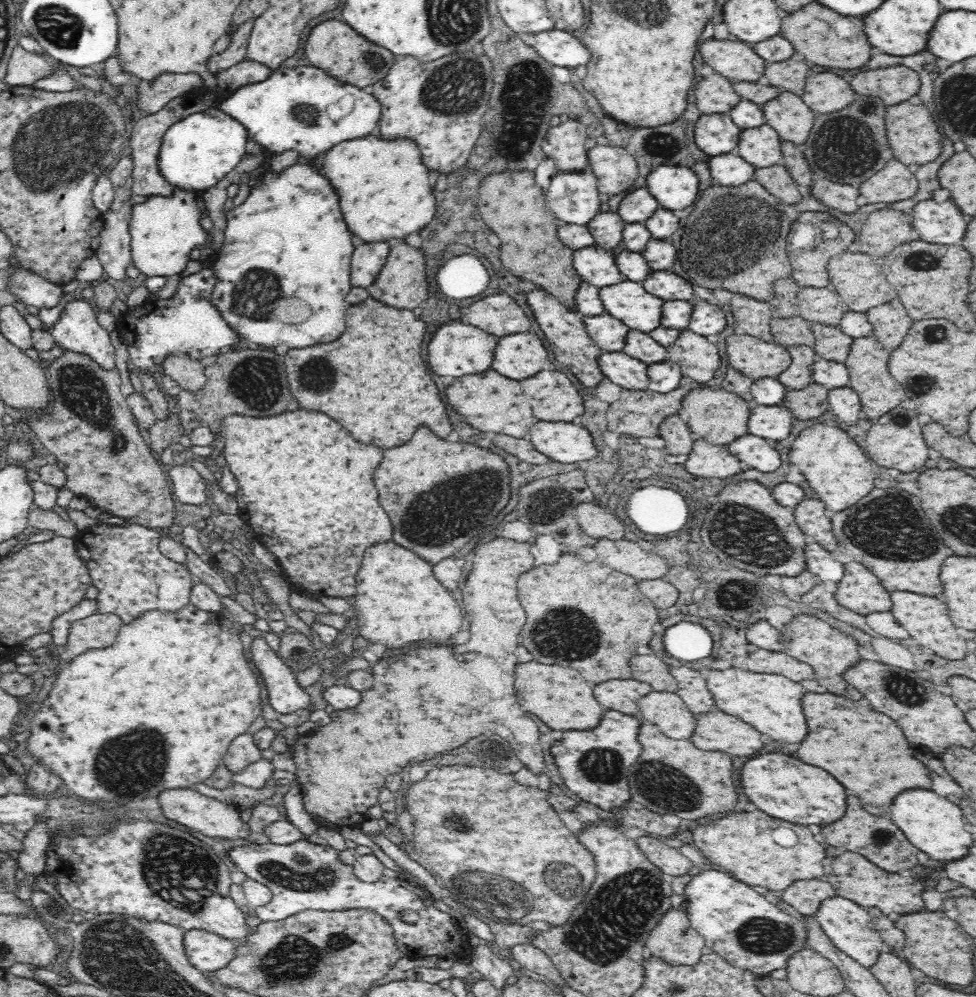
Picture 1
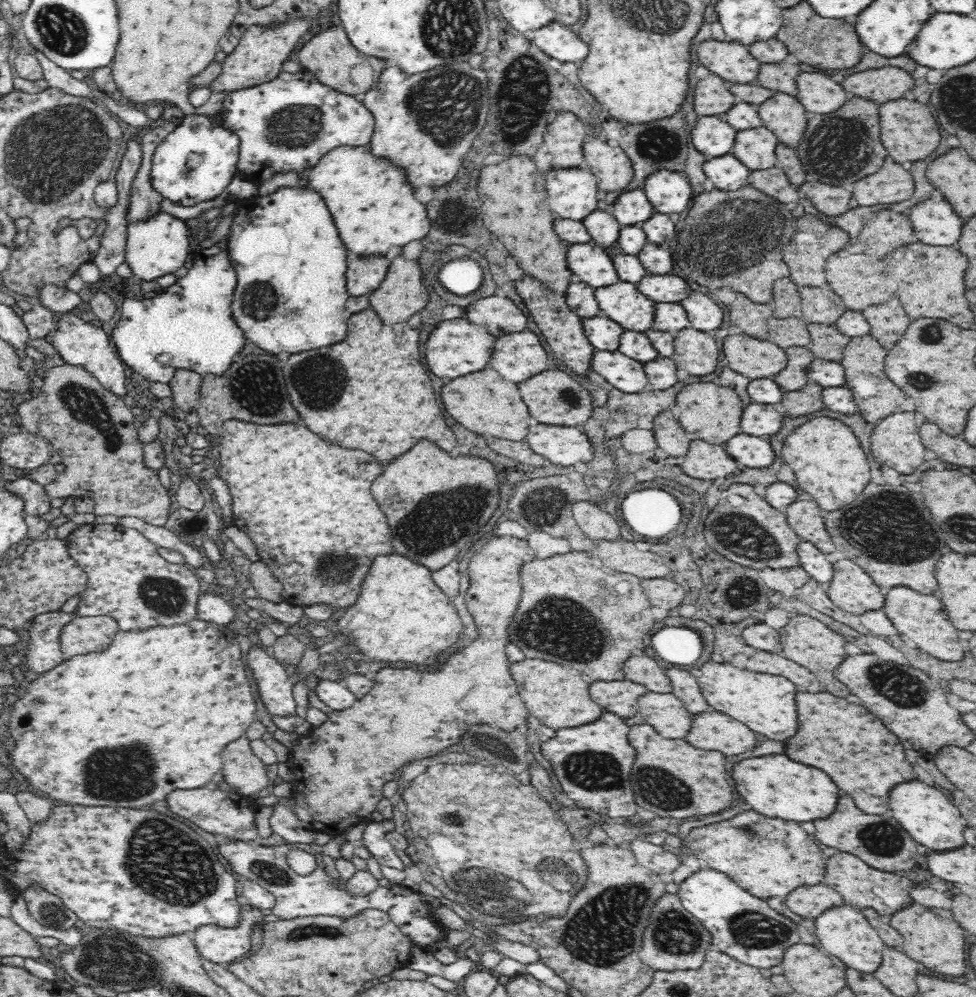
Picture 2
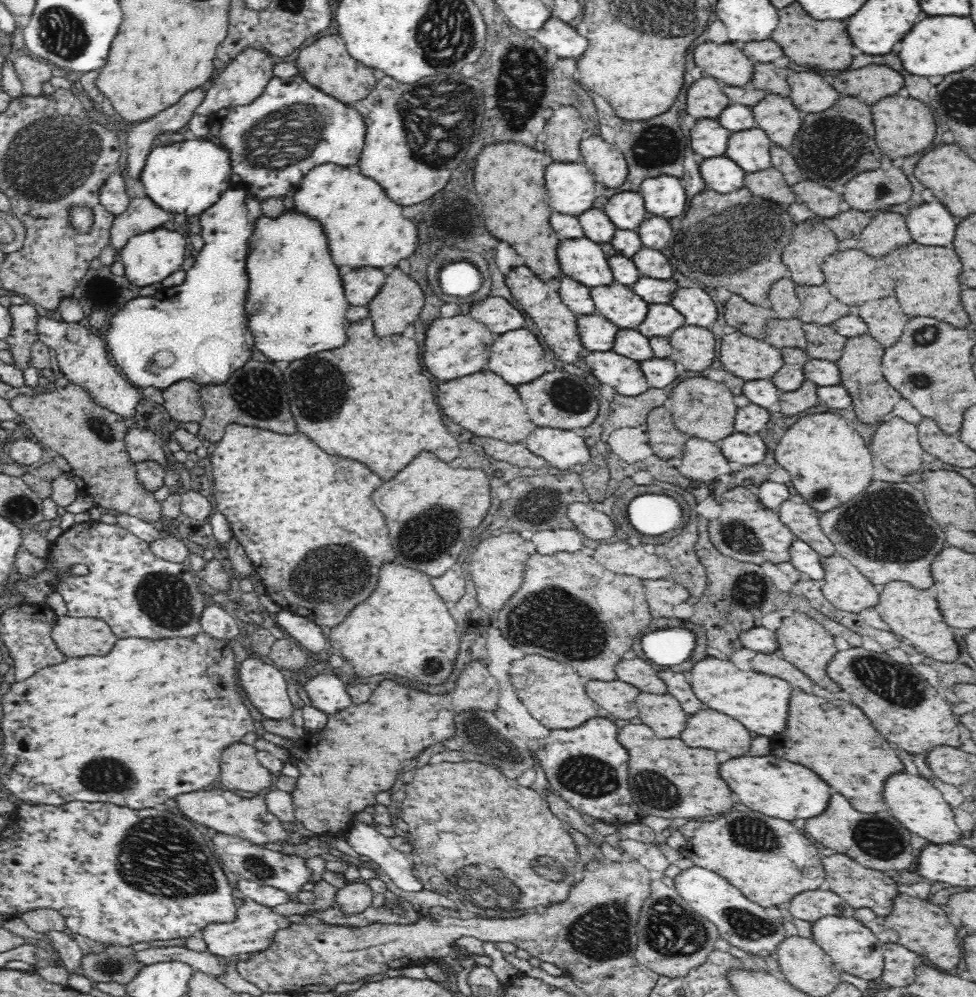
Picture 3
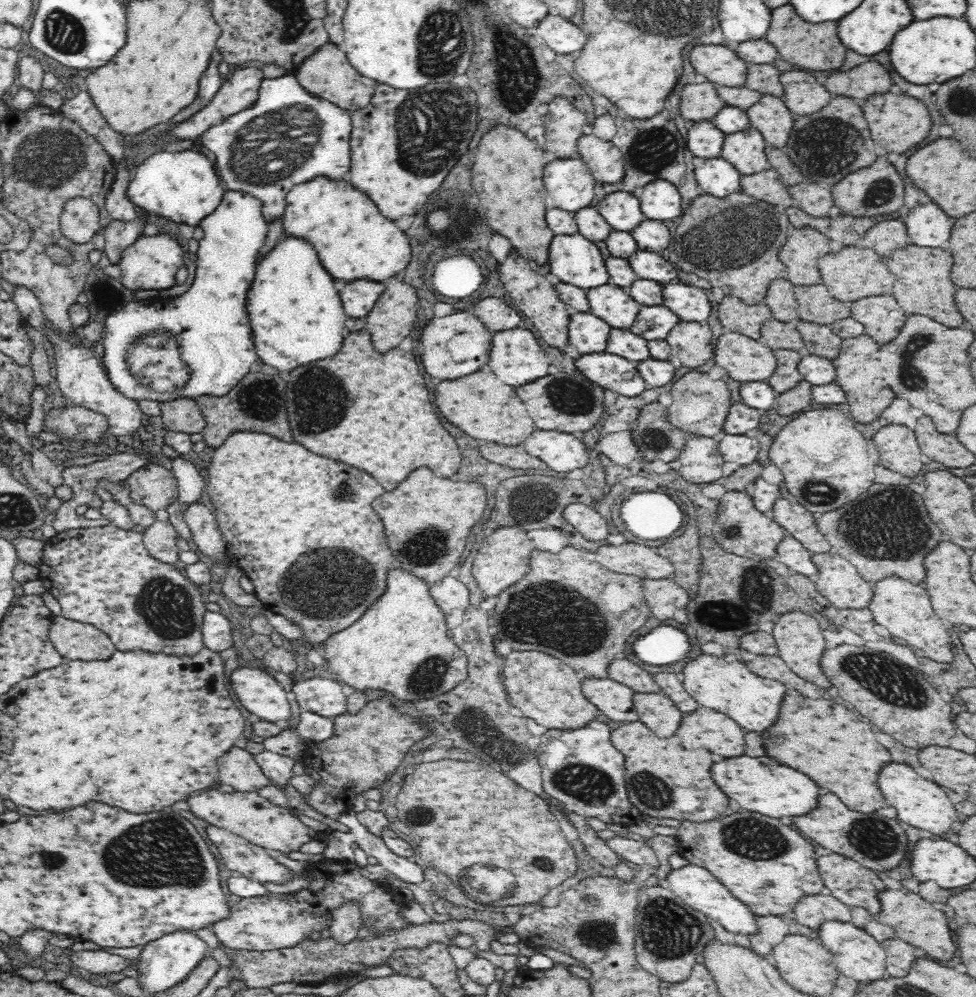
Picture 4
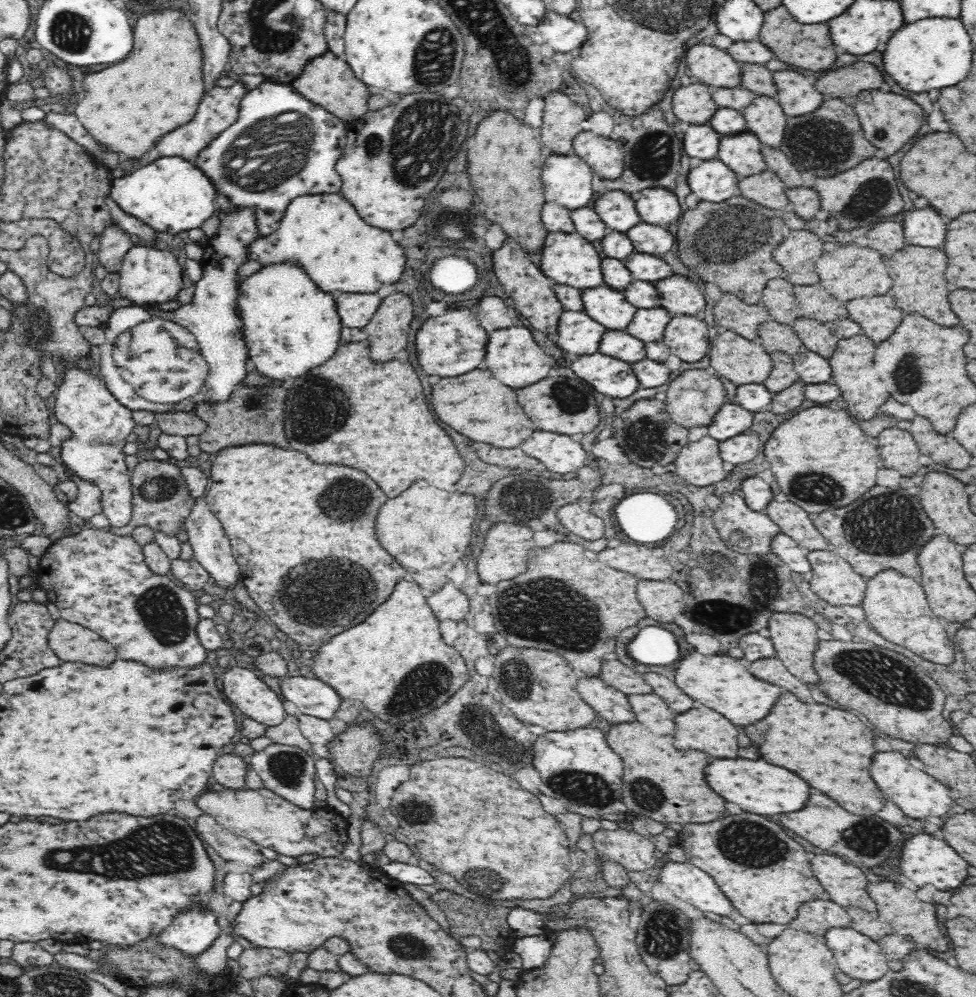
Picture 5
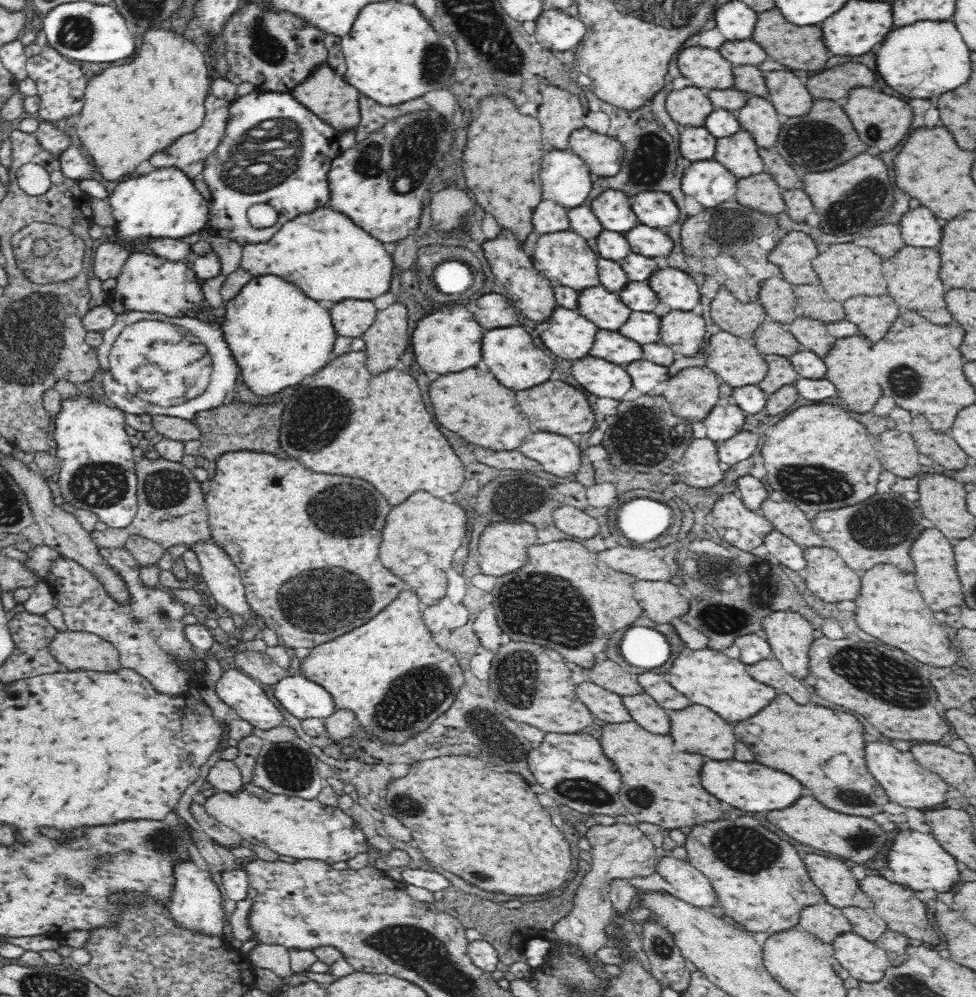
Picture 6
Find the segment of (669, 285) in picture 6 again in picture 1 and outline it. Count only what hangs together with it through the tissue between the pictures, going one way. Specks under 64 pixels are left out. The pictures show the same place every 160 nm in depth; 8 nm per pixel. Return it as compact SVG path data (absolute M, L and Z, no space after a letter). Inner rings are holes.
M692 300L694 312L687 330L691 330L700 336L714 339L724 328L726 328L726 318L722 309L714 303L705 300Z

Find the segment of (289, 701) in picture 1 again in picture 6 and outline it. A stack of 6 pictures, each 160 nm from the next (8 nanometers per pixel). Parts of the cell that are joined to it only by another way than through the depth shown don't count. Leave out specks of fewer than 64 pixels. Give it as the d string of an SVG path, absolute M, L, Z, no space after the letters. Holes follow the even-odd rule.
M233 667L223 670L223 675L217 682L215 691L222 702L225 702L242 719L250 722L255 729L270 730L285 723L280 710L276 708L276 704L268 698L264 690L260 688L258 681L240 669Z

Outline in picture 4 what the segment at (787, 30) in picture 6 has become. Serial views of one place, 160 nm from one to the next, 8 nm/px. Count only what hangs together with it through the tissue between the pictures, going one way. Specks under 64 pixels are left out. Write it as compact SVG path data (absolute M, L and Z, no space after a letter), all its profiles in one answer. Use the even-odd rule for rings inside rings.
M786 4L782 8L774 8L772 12L774 12L774 20L768 30L766 40L778 48L778 52L784 56L784 60L798 64L802 68L810 68L810 70L836 70L846 62L848 48L838 38L836 22L810 24L810 22L802 20L790 4Z

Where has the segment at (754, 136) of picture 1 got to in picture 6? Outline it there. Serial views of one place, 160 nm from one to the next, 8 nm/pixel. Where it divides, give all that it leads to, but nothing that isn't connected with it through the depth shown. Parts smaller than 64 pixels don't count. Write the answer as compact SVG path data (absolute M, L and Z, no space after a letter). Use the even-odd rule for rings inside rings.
M738 132L734 136L717 138L713 159L722 164L722 166L725 166L736 178L748 178L749 176L760 174L765 170L758 150L759 146L749 132Z

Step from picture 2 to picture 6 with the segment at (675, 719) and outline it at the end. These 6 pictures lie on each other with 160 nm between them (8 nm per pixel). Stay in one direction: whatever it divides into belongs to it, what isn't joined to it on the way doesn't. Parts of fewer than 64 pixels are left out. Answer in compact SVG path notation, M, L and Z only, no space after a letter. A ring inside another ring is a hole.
M635 694L624 698L626 708L632 712L632 718L650 730L652 734L668 734L670 732L670 718L662 706L656 704L654 698L648 694Z

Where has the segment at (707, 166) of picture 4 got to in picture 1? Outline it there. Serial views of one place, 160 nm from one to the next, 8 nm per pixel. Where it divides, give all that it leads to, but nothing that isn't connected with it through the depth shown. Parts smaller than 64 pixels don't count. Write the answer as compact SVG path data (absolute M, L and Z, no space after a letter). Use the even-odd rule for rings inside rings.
M734 152L709 157L712 178L720 185L737 187L754 180L755 166Z

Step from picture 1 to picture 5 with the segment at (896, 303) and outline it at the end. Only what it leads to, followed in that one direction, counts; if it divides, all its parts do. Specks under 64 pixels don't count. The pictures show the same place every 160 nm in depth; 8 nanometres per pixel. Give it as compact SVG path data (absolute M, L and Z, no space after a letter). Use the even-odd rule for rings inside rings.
M872 296L847 301L850 318L858 322L874 342L888 340L902 324L904 312L896 306L892 296Z

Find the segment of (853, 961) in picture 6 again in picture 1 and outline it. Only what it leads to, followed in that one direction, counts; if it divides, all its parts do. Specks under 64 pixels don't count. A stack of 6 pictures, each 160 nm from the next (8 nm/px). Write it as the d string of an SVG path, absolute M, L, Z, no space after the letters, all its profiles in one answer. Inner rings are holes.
M836 895L822 900L814 917L832 943L846 955L854 958L861 966L871 968L878 962L882 954L882 947L886 944L882 934L874 927L867 908L855 903L848 897Z

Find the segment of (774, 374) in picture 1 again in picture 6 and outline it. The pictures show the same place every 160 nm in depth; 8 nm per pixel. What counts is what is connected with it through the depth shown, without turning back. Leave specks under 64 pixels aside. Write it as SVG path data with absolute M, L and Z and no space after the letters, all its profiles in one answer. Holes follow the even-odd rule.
M720 331L712 335L704 348L706 367L714 371L722 383L728 383L732 388L746 385L757 385L764 380L768 372L768 363L756 344L748 338L734 336L728 331Z

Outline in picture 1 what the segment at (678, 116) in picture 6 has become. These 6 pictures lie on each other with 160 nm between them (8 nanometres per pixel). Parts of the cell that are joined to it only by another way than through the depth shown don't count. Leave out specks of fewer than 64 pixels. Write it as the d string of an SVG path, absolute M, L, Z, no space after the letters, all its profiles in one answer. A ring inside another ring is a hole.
M712 74L710 78L698 82L694 92L696 92L698 108L704 114L728 112L740 100L740 96L732 88L732 82L720 74Z

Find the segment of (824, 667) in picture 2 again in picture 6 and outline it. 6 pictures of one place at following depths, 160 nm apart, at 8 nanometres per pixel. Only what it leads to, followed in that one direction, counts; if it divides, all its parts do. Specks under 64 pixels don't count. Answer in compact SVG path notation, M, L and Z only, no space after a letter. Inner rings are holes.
M778 611L764 617L761 622L766 632L766 640L771 644L774 658L781 661L782 666L794 678L806 678L810 673L810 646L814 642L814 630L811 621L794 611Z

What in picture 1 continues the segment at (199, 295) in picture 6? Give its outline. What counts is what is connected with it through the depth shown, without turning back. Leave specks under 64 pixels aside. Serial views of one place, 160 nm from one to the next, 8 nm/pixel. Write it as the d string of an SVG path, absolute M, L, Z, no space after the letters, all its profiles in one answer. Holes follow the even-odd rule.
M174 187L169 195L148 195L144 202L131 206L128 221L131 257L147 277L180 274L191 260L190 252L206 242L208 234L200 222L206 212L204 192Z

